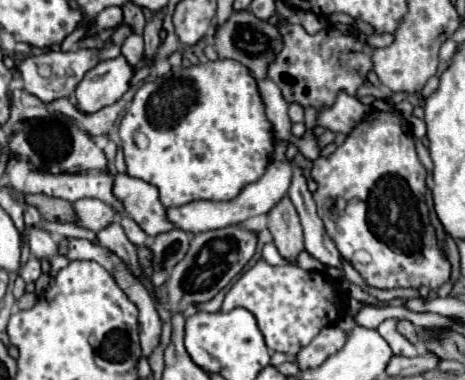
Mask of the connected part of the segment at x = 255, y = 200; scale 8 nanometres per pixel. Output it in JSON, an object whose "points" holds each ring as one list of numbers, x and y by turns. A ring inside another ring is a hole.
{"points":[[288,160,270,162,266,172,264,172,264,176,258,182,244,186,242,192,234,200,228,200,228,202,190,202,190,204,184,204,184,206,178,206,178,208,168,208,166,216,180,230,194,232,194,234,234,226,238,222,244,222,246,218,252,218,252,216,258,216,258,214,268,214,270,208,274,208,288,194,290,182,292,182,292,166,290,166,290,162]]}

